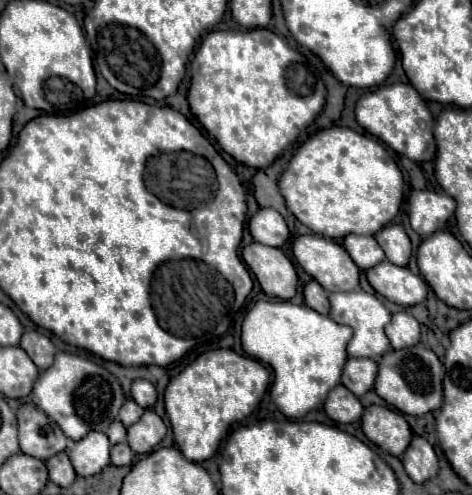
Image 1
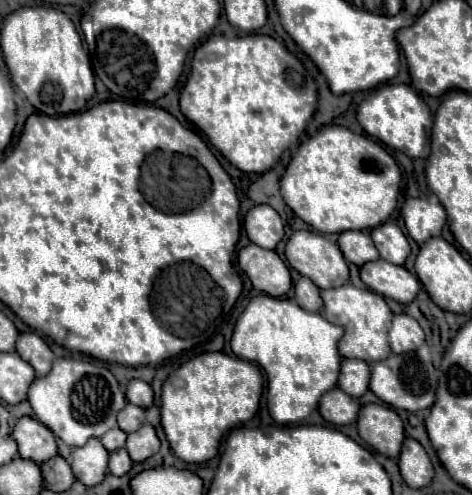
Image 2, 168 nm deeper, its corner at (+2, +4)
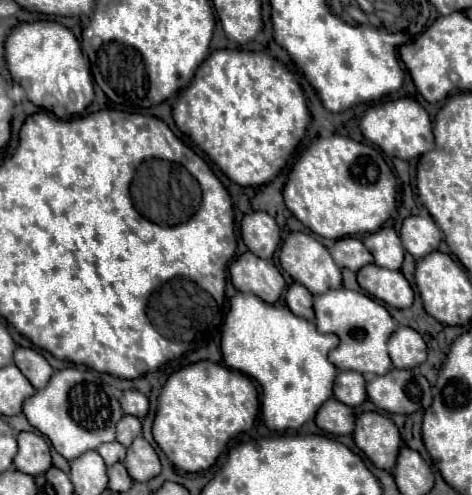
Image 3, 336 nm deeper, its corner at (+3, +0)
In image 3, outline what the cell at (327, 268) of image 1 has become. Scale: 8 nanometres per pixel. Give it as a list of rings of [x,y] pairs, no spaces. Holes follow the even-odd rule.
[[[291,233],[279,253],[279,263],[281,267],[299,283],[303,283],[313,295],[319,293],[327,293],[331,289],[339,289],[343,285],[341,279],[341,269],[335,265],[331,253],[327,251],[325,245],[321,245],[315,237],[311,237],[309,233]]]

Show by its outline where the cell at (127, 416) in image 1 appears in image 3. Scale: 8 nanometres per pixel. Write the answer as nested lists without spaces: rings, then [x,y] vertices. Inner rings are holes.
[[[123,415],[117,423],[117,441],[129,447],[137,435],[141,435],[141,421],[135,415]]]

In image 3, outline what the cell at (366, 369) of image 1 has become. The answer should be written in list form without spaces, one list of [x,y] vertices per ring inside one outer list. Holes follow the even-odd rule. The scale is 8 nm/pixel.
[[[339,371],[339,375],[335,377],[333,397],[341,403],[347,403],[349,407],[361,405],[367,399],[363,375],[357,371]]]

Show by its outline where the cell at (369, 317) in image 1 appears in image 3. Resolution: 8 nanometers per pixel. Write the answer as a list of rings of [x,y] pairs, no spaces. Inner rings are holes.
[[[345,287],[331,289],[313,299],[315,325],[323,333],[339,335],[339,347],[331,351],[329,359],[337,369],[351,369],[363,375],[385,375],[393,365],[387,353],[387,339],[395,331],[395,321],[389,311],[373,297],[349,291]]]

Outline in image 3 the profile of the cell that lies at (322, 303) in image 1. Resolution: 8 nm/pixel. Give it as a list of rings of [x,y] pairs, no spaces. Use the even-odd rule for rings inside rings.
[[[293,283],[289,289],[287,289],[287,295],[285,295],[285,303],[287,307],[299,315],[299,317],[305,317],[305,319],[315,319],[315,311],[313,311],[313,295],[309,293],[307,287],[303,287],[301,283]]]

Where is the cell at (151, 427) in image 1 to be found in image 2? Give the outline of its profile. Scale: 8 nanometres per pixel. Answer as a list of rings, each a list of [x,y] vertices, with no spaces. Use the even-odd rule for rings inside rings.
[[[142,425],[138,431],[128,435],[126,441],[126,451],[130,453],[130,459],[134,463],[142,463],[148,457],[152,457],[154,453],[158,453],[160,449],[160,441],[156,437],[156,429],[152,425]]]

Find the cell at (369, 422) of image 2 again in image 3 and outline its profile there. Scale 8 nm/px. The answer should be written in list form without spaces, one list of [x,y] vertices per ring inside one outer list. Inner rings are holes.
[[[375,411],[361,413],[355,423],[353,439],[375,467],[387,471],[395,467],[401,447],[401,435],[397,425],[389,417]]]

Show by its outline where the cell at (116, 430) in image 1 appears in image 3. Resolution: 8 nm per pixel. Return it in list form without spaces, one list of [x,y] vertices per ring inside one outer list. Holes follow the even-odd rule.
[[[111,441],[111,443],[99,445],[97,451],[99,451],[99,455],[103,457],[103,461],[105,461],[107,465],[113,465],[113,463],[125,459],[125,451],[127,451],[127,449],[125,449],[119,441]]]

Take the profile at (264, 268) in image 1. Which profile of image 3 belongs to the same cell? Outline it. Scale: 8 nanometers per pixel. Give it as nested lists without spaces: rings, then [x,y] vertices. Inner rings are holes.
[[[251,251],[243,253],[239,259],[231,263],[229,275],[239,291],[255,293],[267,303],[279,301],[285,289],[285,279],[275,267],[275,263],[259,259]]]

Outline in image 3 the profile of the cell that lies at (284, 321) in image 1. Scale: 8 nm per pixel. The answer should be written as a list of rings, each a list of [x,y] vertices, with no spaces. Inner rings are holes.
[[[237,293],[231,299],[229,313],[225,317],[221,353],[227,367],[237,369],[259,381],[263,389],[261,411],[265,425],[271,431],[297,431],[307,419],[315,417],[317,409],[333,395],[333,381],[337,375],[335,365],[327,359],[329,351],[339,345],[339,337],[335,333],[319,333],[315,323],[293,315],[285,305],[271,305],[261,301],[253,293]]]

